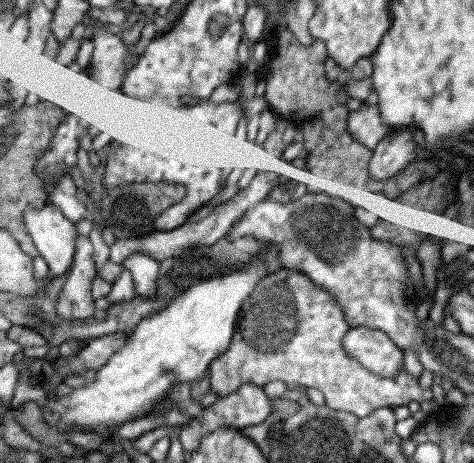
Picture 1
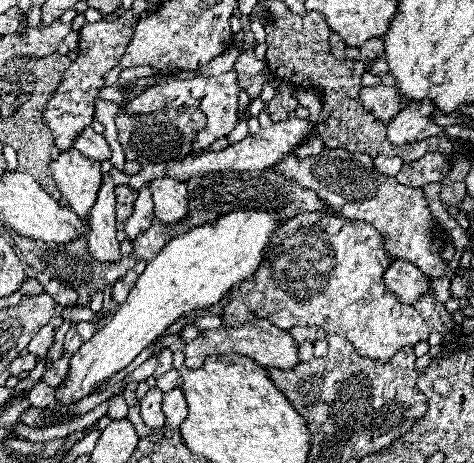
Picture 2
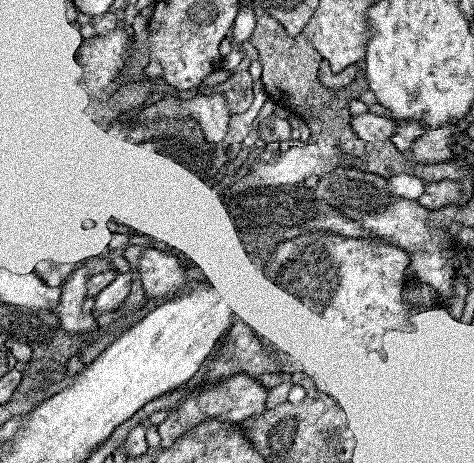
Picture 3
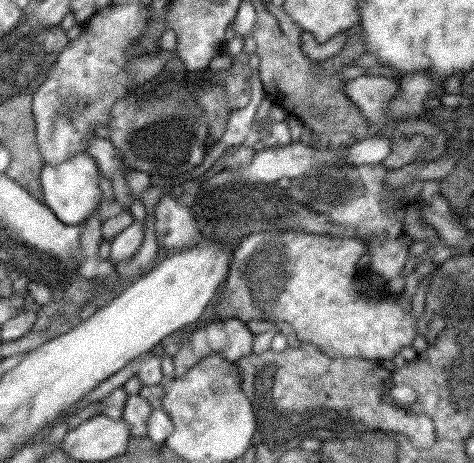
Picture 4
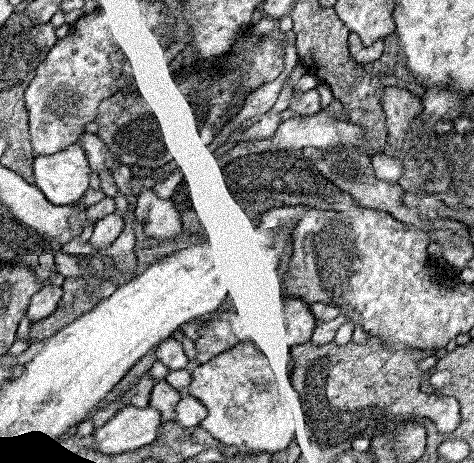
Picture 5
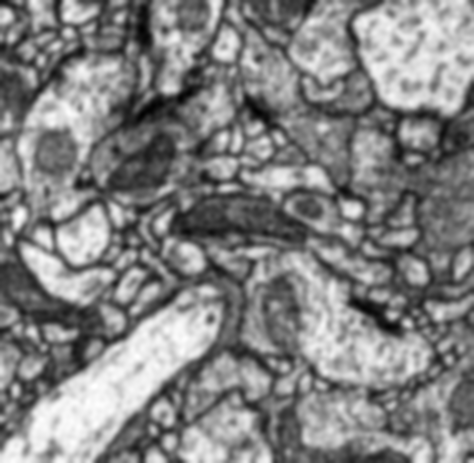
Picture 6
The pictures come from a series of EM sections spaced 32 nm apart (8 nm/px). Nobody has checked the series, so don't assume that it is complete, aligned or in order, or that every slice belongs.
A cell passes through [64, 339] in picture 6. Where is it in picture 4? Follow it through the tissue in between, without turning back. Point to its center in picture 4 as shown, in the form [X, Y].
[41, 295]

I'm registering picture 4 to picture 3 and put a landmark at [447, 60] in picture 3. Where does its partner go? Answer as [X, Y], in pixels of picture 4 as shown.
[459, 12]

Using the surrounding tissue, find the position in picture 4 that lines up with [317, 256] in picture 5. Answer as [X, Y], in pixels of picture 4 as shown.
[250, 279]

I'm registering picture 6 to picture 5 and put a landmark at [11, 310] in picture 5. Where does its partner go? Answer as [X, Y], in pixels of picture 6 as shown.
[0, 374]

